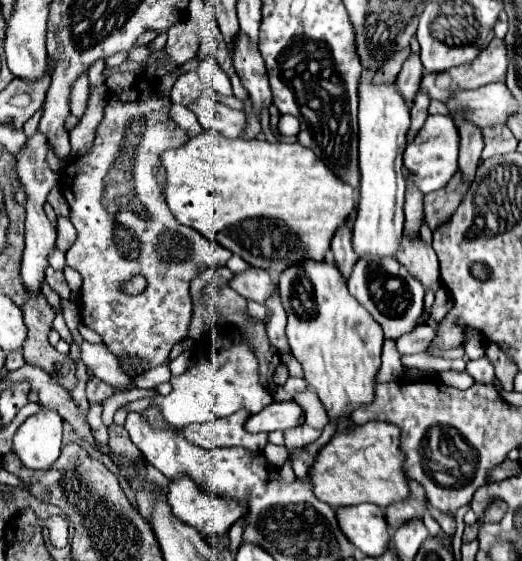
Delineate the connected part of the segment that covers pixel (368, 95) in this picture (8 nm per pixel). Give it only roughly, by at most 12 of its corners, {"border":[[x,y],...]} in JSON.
{"border":[[359,86],[361,198],[353,250],[395,256],[403,236],[409,106]]}

